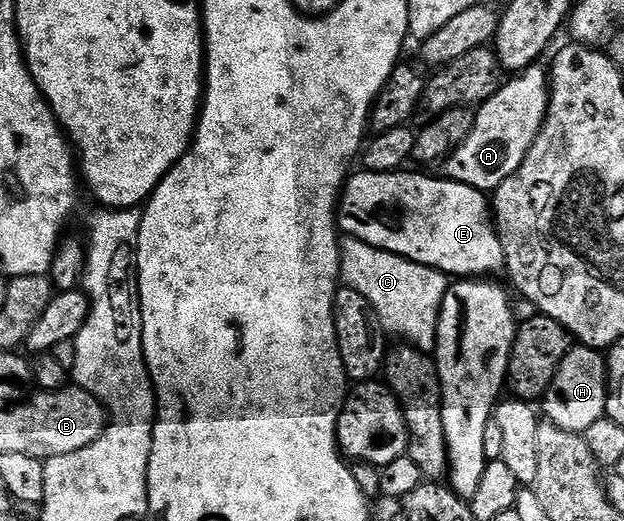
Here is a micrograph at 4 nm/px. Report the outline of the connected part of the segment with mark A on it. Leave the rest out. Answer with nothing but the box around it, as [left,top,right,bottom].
[442,66,549,193]

